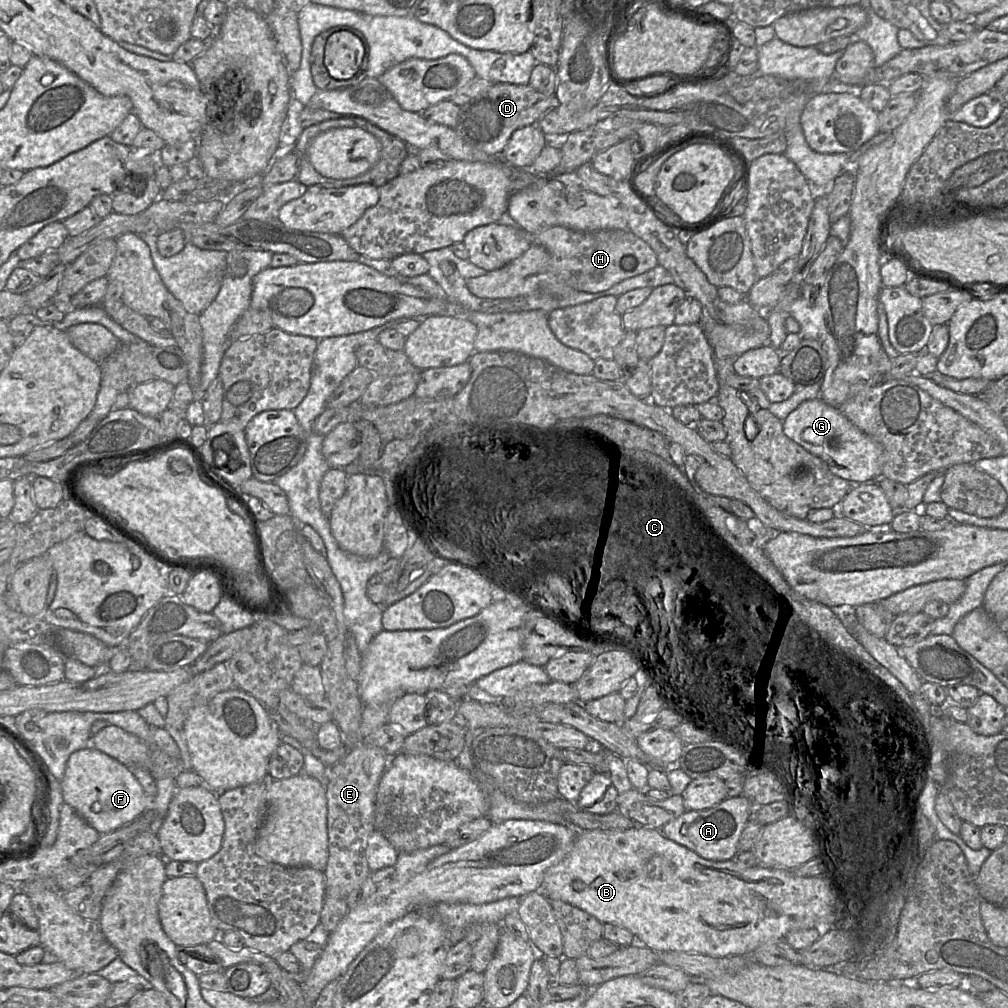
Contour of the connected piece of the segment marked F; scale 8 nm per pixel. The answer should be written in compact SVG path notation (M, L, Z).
M93 747L70 755L60 785L64 803L70 805L100 835L119 829L149 806L149 797L130 770Z

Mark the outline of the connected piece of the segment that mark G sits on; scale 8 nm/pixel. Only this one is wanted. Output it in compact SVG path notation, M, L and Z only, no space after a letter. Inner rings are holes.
M821 398L799 404L783 421L783 431L791 440L821 458L833 474L853 485L882 477L882 446L856 427L839 408L826 404Z

